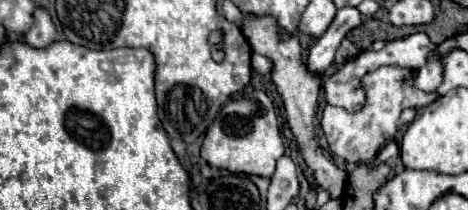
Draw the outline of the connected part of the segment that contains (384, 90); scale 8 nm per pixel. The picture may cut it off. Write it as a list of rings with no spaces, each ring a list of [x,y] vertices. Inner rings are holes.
[[[381,67],[373,73],[363,77],[363,87],[367,93],[367,101],[363,109],[357,113],[347,113],[341,107],[325,107],[321,117],[321,129],[327,137],[329,149],[345,159],[347,163],[371,163],[381,147],[385,147],[391,139],[395,139],[397,131],[401,129],[401,113],[403,109],[421,109],[437,101],[437,93],[425,93],[413,87],[411,71],[399,67]]]

